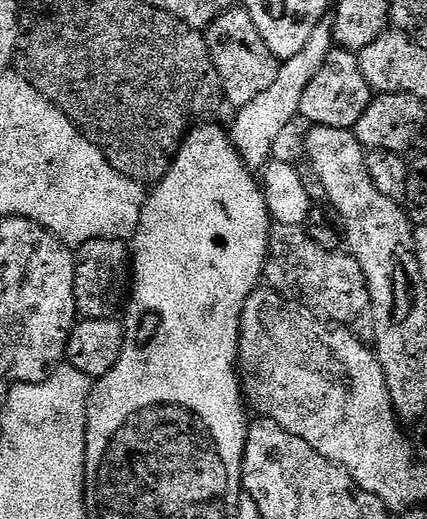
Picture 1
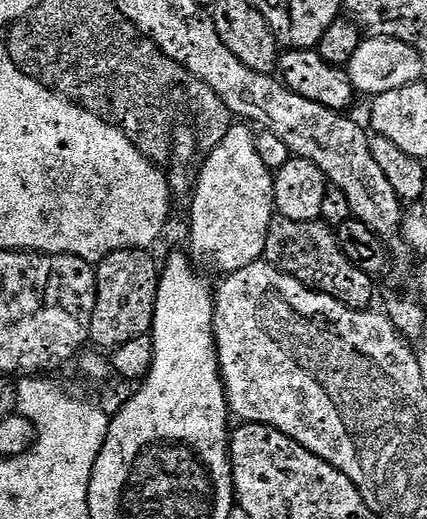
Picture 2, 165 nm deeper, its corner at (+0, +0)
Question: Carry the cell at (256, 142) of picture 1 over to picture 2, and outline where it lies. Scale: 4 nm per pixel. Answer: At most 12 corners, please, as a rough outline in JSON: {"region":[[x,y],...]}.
{"region":[[233,123],[191,193],[190,256],[237,272],[269,247],[274,172]]}

